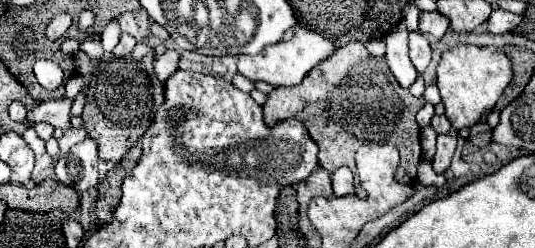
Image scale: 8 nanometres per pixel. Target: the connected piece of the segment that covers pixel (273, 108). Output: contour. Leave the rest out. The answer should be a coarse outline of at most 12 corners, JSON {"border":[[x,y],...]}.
{"border":[[349,42],[297,86],[277,86],[267,124],[297,118],[327,172],[363,144],[401,152],[397,182],[423,160],[417,110],[385,58]]}

